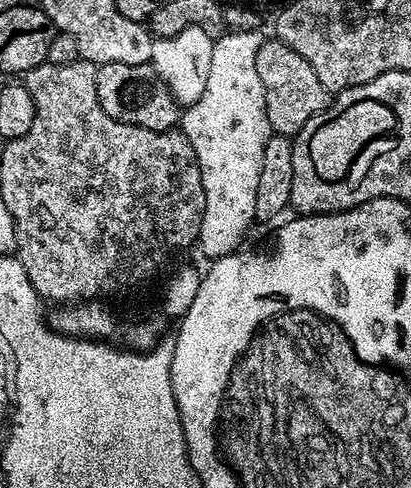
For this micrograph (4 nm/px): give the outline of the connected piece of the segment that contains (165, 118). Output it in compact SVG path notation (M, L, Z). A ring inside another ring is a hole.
M101 63L95 68L95 80L97 101L101 101L101 109L105 109L105 113L109 113L109 117L113 117L114 121L155 131L172 130L180 122L181 104L151 63Z

